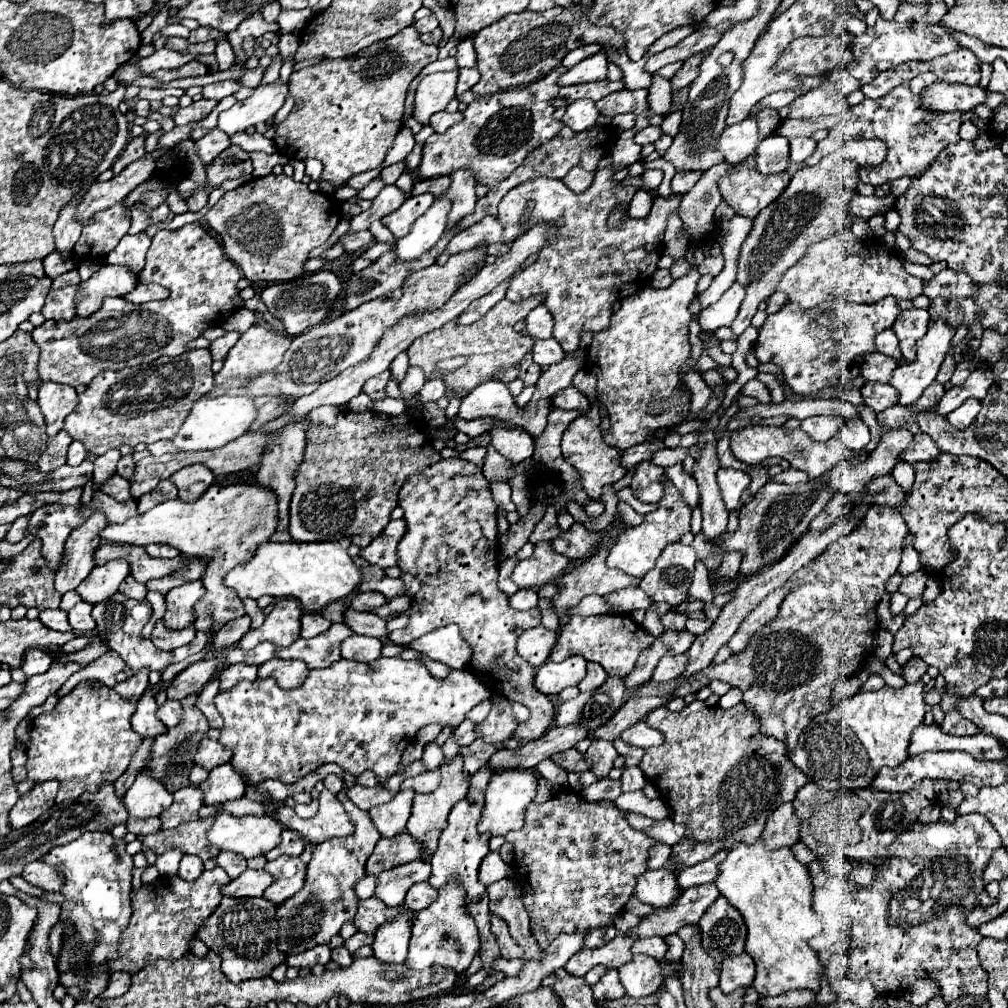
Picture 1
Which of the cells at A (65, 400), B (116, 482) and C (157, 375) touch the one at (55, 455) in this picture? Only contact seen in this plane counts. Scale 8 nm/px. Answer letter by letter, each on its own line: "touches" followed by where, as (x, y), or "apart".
A: touches (56, 432)
B: apart
C: touches (68, 434)

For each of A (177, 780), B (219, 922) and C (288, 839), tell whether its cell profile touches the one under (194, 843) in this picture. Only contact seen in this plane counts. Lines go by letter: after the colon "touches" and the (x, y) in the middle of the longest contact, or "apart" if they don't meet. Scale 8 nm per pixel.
A: apart
B: apart
C: apart

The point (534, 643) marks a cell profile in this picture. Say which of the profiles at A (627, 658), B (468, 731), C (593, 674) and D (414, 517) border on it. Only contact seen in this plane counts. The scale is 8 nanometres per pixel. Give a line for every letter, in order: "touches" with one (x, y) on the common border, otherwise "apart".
A: touches (554, 645)
B: apart
C: apart
D: touches (517, 651)

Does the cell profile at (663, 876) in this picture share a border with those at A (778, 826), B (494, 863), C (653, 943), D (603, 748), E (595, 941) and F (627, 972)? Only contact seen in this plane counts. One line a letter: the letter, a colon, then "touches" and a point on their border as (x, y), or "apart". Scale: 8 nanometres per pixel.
A: apart
B: apart
C: apart
D: apart
E: apart
F: apart

